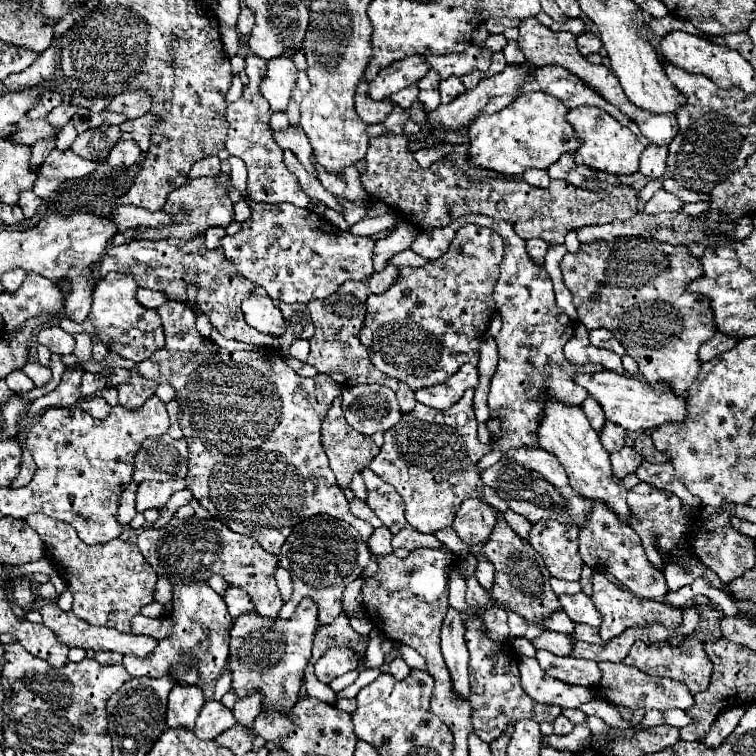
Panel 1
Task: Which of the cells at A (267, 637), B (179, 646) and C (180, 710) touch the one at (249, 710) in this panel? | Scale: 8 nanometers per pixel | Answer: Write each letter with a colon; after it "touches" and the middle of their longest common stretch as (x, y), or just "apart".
A: touches (251, 694)
B: apart
C: apart

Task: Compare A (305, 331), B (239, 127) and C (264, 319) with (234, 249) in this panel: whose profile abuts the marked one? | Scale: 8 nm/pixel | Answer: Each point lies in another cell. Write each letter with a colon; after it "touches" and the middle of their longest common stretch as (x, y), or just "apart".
A: touches (291, 303)
B: touches (277, 203)
C: touches (266, 292)

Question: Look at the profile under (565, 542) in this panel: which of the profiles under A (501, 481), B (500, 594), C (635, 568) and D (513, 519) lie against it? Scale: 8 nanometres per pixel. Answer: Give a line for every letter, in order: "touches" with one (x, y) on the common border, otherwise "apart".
A: touches (557, 521)
B: touches (540, 556)
C: touches (577, 548)
D: touches (530, 531)

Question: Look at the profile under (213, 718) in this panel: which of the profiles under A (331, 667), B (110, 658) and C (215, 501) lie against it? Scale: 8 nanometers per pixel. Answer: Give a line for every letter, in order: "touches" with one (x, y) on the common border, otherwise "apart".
A: apart
B: apart
C: apart

